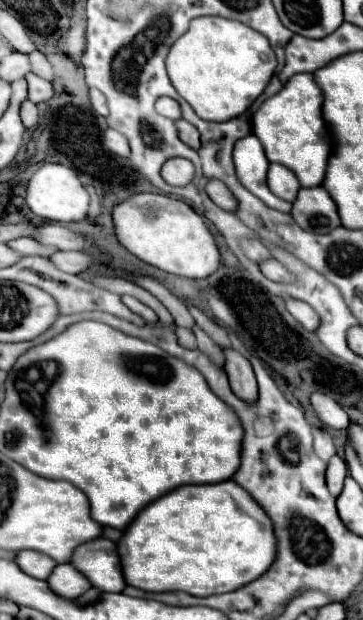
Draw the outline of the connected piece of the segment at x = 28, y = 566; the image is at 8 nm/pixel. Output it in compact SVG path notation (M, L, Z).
M24 549L18 553L16 557L16 563L20 565L20 569L36 579L46 579L54 567L58 565L54 559L50 559L50 555L44 555L44 553L38 553L38 551L30 551L30 549Z

